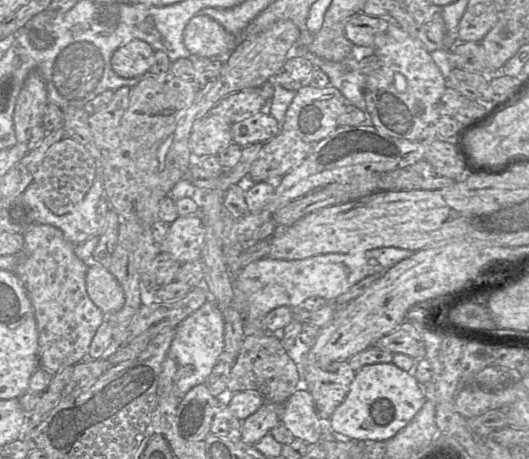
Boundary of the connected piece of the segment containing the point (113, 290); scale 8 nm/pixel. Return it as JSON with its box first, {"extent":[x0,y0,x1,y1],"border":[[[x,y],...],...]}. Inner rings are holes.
{"extent":[86,262,125,314],"border":[[[92,262],[88,265],[86,289],[92,302],[105,314],[119,311],[125,303],[124,291],[104,266]]]}

